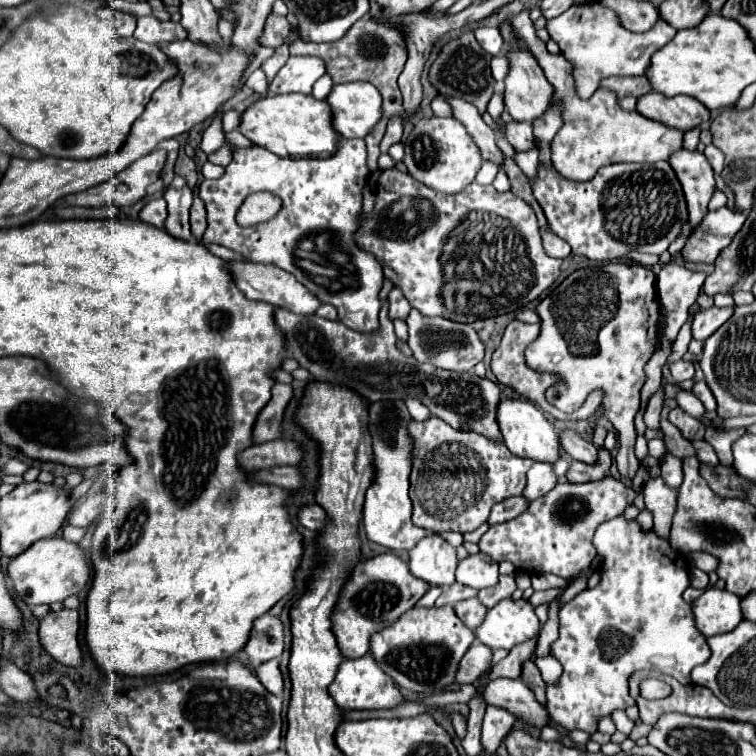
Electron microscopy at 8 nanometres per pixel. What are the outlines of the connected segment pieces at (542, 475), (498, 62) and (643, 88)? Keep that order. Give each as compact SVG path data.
M533 463L533 467L527 473L527 485L523 489L523 497L527 501L535 501L539 497L543 497L549 489L553 489L557 483L555 475L553 475L553 467L547 463Z
M501 53L501 55L497 55L497 57L493 57L493 61L491 61L491 73L493 73L493 79L497 81L497 83L501 83L503 79L505 79L505 75L507 75L507 57Z
M609 77L609 79L603 79L599 87L617 93L617 97L627 97L627 95L641 97L651 91L649 81L645 77Z

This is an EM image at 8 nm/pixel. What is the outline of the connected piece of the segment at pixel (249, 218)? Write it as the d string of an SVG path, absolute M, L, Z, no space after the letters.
M269 191L251 193L239 209L239 223L245 227L265 223L273 219L273 215L277 215L279 211L281 211L281 199L277 195Z

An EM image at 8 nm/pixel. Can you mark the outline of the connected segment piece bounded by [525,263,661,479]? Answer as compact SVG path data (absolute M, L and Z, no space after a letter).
M609 263L609 265L597 265L597 267L585 267L575 273L571 273L559 287L555 287L539 305L537 315L541 319L541 333L537 341L533 341L525 351L527 365L537 373L551 373L557 375L559 381L547 389L547 401L565 411L573 413L585 397L593 389L603 389L605 399L605 417L615 425L619 431L619 451L613 459L617 471L633 479L635 471L639 467L639 461L633 453L635 447L635 427L633 417L639 411L639 393L637 383L645 383L643 365L651 357L657 337L659 337L659 299L655 291L655 275L651 269L635 263Z

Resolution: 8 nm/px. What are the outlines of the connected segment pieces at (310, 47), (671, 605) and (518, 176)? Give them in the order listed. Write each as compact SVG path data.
M369 17L359 19L339 41L335 43L303 43L301 39L297 39L291 47L289 47L291 55L313 55L325 61L327 73L333 77L333 83L347 83L347 81L369 81L373 83L381 97L383 97L383 117L381 121L373 127L373 131L369 131L369 135L365 137L367 143L367 167L371 173L375 173L377 167L377 159L379 159L379 143L381 137L385 133L387 123L393 117L405 119L407 113L403 109L403 99L401 99L401 91L397 85L397 77L401 75L405 61L407 61L407 43L405 43L405 31L401 29L399 23L387 23L387 21L373 21Z
M617 517L597 529L593 545L597 553L605 557L601 565L601 581L597 587L577 593L559 609L559 637L551 645L551 655L563 665L563 675L557 683L547 685L547 711L551 719L567 731L581 729L585 733L595 733L601 717L611 717L613 711L635 705L629 695L629 677L637 669L659 669L687 685L691 683L691 669L705 663L711 655L705 637L695 629L691 605L681 597L689 587L687 559L675 551L669 541L657 537L653 531L647 535L641 533L637 521Z
M505 157L505 173L507 173L507 177L511 179L513 193L515 193L517 197L521 197L525 203L531 205L531 209L535 211L535 215L537 215L537 219L539 219L539 225L545 227L545 225L547 225L547 219L545 219L545 215L543 215L541 205L539 205L537 199L533 197L533 187L531 187L531 183L529 183L529 179L523 175L523 171L521 171L509 157Z

